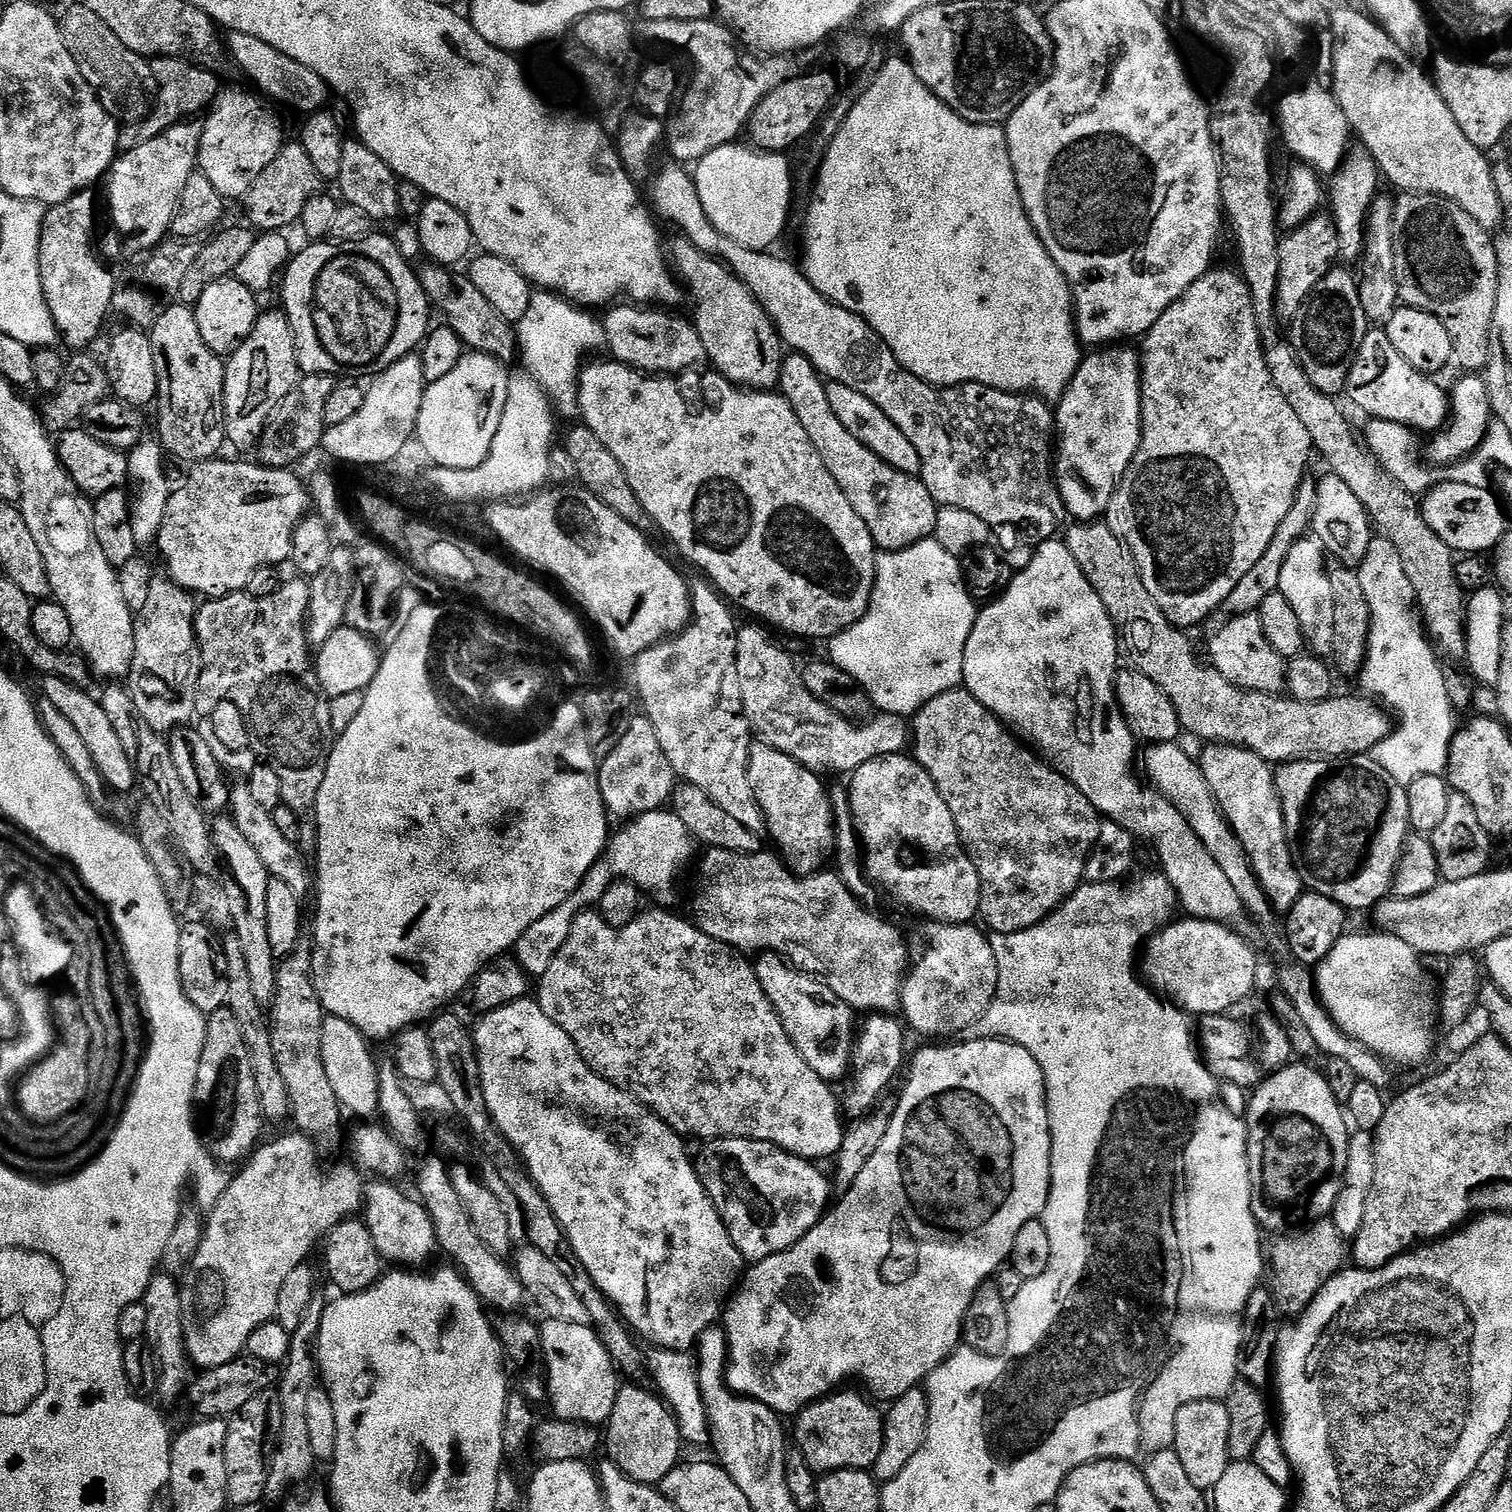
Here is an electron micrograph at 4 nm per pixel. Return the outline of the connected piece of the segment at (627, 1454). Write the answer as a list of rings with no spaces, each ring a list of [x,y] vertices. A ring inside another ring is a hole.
[[[621,1387],[610,1414],[602,1444],[608,1448],[607,1459],[639,1484],[658,1486],[681,1463],[679,1423],[668,1404],[655,1391]]]

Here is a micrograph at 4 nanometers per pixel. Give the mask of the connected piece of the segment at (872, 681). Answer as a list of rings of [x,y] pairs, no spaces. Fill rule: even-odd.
[[[929,538],[897,552],[880,552],[876,557],[876,581],[870,606],[854,626],[827,641],[827,659],[854,678],[868,695],[871,707],[890,716],[911,718],[930,698],[951,692],[964,683],[966,642],[974,630],[978,604],[968,590],[965,569],[958,556]]]

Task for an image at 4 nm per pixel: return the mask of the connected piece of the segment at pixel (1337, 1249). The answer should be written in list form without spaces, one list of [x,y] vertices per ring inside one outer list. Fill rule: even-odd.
[[[1312,1222],[1299,1230],[1277,1235],[1273,1240],[1276,1241],[1272,1244],[1272,1252],[1270,1248],[1272,1302],[1277,1313],[1284,1315],[1285,1312],[1289,1318],[1295,1318],[1307,1310],[1318,1290],[1342,1271],[1349,1259],[1350,1248],[1346,1237],[1331,1222]]]

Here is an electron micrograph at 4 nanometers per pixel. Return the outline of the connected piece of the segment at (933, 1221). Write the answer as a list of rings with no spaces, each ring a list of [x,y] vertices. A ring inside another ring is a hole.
[[[975,1040],[965,1044],[959,1042],[944,1042],[941,1044],[944,1044],[941,1048],[924,1048],[913,1060],[911,1057],[910,1068],[912,1064],[912,1073],[908,1076],[908,1082],[904,1086],[904,1093],[900,1096],[900,1105],[897,1106],[896,1113],[894,1111],[891,1113],[886,1138],[882,1138],[882,1146],[878,1146],[878,1150],[874,1150],[874,1154],[870,1154],[870,1162],[866,1162],[862,1174],[858,1174],[858,1178],[854,1178],[854,1186],[850,1186],[850,1190],[839,1197],[840,1205],[837,1208],[835,1205],[823,1220],[816,1223],[814,1230],[810,1230],[810,1234],[806,1234],[794,1246],[790,1246],[786,1251],[774,1254],[765,1260],[755,1261],[745,1271],[738,1285],[738,1291],[729,1299],[722,1313],[722,1327],[724,1335],[728,1338],[728,1371],[726,1379],[729,1388],[737,1396],[750,1396],[752,1399],[770,1406],[778,1414],[785,1414],[784,1412],[799,1414],[809,1404],[814,1403],[815,1400],[830,1396],[841,1386],[847,1385],[844,1384],[847,1380],[865,1380],[872,1387],[873,1393],[871,1392],[871,1395],[873,1397],[881,1396],[885,1402],[897,1400],[910,1389],[921,1387],[927,1381],[928,1376],[938,1370],[940,1364],[953,1356],[956,1349],[961,1347],[964,1335],[964,1320],[968,1316],[972,1303],[980,1289],[985,1287],[1009,1263],[1018,1234],[1031,1220],[1038,1220],[1043,1217],[1050,1198],[1050,1190],[1052,1189],[1052,1135],[1050,1134],[1050,1122],[1048,1121],[1048,1091],[1044,1085],[1042,1066],[1036,1061],[1034,1054],[1030,1054],[1030,1050],[1012,1044],[1009,1040]]]

